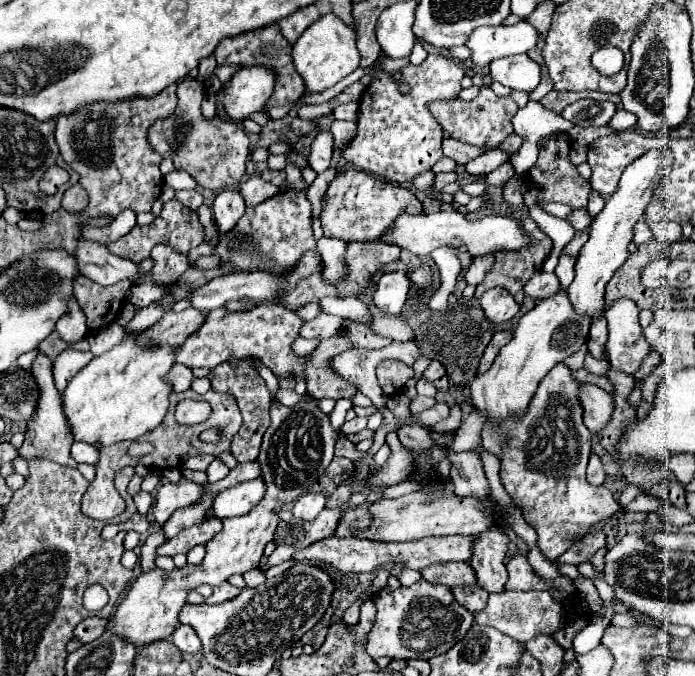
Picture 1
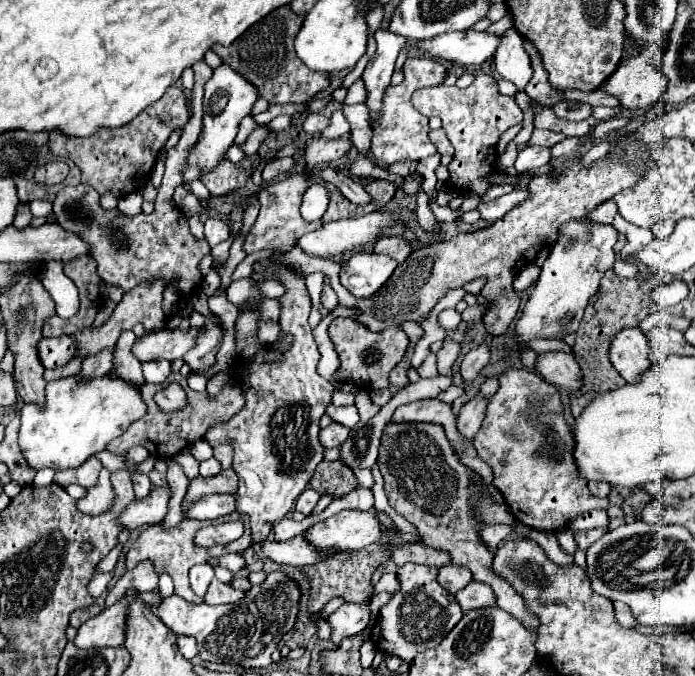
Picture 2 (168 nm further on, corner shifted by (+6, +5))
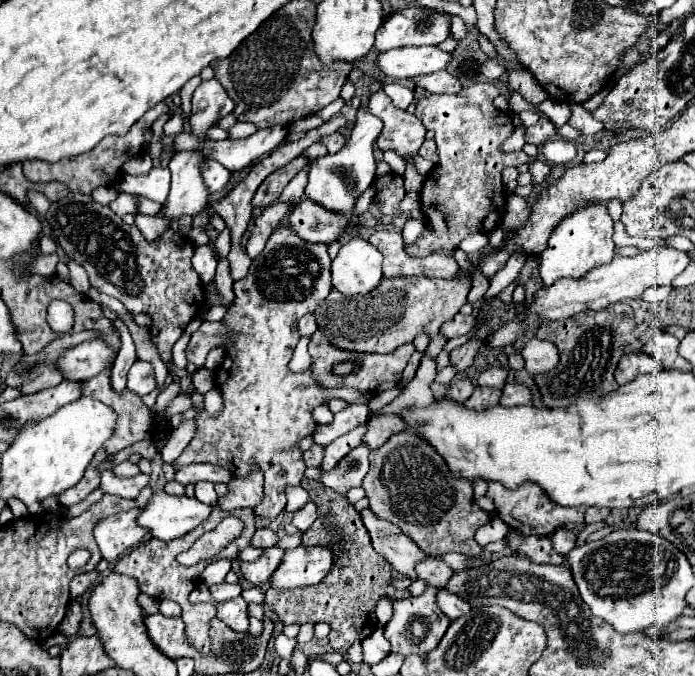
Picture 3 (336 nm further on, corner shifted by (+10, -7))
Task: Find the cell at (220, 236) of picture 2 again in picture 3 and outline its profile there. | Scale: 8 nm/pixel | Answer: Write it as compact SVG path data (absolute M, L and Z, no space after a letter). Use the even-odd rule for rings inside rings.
M204 244L204 246L196 246L194 248L194 256L192 256L192 268L198 272L200 280L204 286L208 286L214 280L214 272L216 272L216 254L212 250L212 246Z

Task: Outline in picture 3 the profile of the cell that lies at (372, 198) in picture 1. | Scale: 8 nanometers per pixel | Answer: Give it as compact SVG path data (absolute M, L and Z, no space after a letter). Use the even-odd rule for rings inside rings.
M306 198L300 200L290 214L290 228L308 242L330 244L334 238L342 234L346 224L348 224L346 216L326 212L322 206Z

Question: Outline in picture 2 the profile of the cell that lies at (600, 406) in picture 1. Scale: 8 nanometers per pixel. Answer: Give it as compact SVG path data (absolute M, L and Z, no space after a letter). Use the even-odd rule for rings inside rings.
M564 352L540 354L536 362L536 370L544 380L564 388L568 396L574 396L574 392L580 392L578 388L582 388L584 384L580 366L572 354L564 354Z

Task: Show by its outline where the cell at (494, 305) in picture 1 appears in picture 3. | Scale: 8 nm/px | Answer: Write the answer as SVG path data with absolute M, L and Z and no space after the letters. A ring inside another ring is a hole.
M458 314L458 316L454 316L450 322L446 322L446 324L442 324L440 326L440 334L444 336L444 338L456 338L456 336L462 336L462 334L468 334L472 328L474 328L474 316L462 316L462 314Z

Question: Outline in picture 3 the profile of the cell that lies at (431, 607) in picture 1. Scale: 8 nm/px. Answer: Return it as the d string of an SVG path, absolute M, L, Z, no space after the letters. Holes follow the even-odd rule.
M430 586L422 596L416 596L412 600L398 600L394 604L394 616L384 626L384 636L392 644L392 652L398 652L402 656L410 656L410 654L426 656L426 652L438 646L438 640L442 640L446 628L450 626L450 620L436 606L436 592L438 590Z

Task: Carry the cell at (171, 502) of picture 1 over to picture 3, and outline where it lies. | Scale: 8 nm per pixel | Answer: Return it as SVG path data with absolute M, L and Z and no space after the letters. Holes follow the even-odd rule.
M126 510L108 516L94 526L94 538L104 560L116 562L124 550L136 546L142 538L146 538L146 528L138 528L134 520L138 512L140 510Z

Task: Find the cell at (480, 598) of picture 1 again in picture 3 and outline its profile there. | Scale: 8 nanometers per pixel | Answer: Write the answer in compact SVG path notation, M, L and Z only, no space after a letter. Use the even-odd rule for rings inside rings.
M428 556L416 564L416 576L426 580L434 588L444 588L452 574L454 574L452 568L448 568L446 562L442 562L440 558L434 558L434 556Z

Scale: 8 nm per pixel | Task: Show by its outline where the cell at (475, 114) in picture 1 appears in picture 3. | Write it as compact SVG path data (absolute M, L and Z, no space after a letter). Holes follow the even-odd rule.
M474 84L462 88L458 94L428 94L416 104L416 116L426 130L434 130L438 162L428 172L420 190L426 230L414 244L404 246L410 256L428 256L432 252L454 256L458 244L468 234L490 234L502 222L506 206L502 170L506 166L520 166L537 160L537 156L529 156L523 150L511 153L500 150L502 142L514 132L514 124L506 112L498 112L492 106L494 96L498 94L494 84Z

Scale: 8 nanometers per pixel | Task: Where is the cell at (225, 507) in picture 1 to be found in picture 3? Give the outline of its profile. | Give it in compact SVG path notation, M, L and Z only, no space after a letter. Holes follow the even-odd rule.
M154 492L148 504L138 516L138 524L150 532L152 538L162 542L184 536L196 528L206 514L210 514L208 504L198 502L188 496L170 496L166 492Z

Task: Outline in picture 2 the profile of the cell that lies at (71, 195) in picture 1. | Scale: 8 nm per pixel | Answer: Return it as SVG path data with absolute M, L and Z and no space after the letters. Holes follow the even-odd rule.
M204 60L196 62L192 68L196 74L196 82L194 82L194 90L192 90L192 118L184 126L180 142L166 154L166 170L164 170L162 184L158 188L158 196L156 196L152 214L148 214L148 216L140 214L140 216L128 218L128 216L122 216L118 210L106 212L98 204L98 198L100 198L98 192L94 192L94 188L90 188L86 184L64 186L56 194L54 214L58 218L58 224L62 228L86 238L86 242L90 244L90 250L92 250L92 258L96 258L98 274L108 286L120 286L124 290L130 290L144 280L164 278L166 282L170 282L174 276L178 276L180 294L188 294L188 292L196 290L196 286L200 282L198 262L204 254L210 252L210 246L206 244L206 240L204 242L194 240L194 236L190 234L190 228L188 228L188 220L176 206L172 206L172 196L174 196L176 186L184 184L184 170L188 168L186 160L188 160L190 148L194 146L194 142L198 142L198 136L202 132L204 84L212 76L212 68Z

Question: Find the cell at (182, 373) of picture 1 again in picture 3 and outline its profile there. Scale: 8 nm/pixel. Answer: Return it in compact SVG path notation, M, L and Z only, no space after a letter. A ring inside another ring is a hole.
M136 360L128 372L128 390L138 396L146 396L154 388L156 388L156 378L152 364L144 360Z

